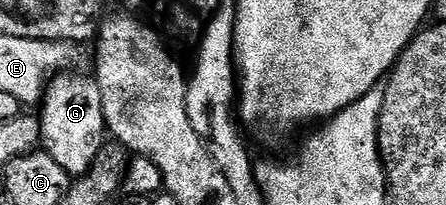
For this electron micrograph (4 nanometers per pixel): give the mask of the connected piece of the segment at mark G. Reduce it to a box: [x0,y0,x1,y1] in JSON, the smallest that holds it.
[37,74,105,177]

